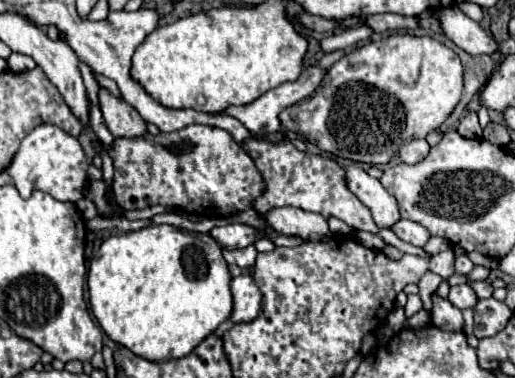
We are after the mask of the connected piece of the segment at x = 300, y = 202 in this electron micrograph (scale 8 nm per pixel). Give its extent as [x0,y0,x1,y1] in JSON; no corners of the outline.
[244,138,430,258]

